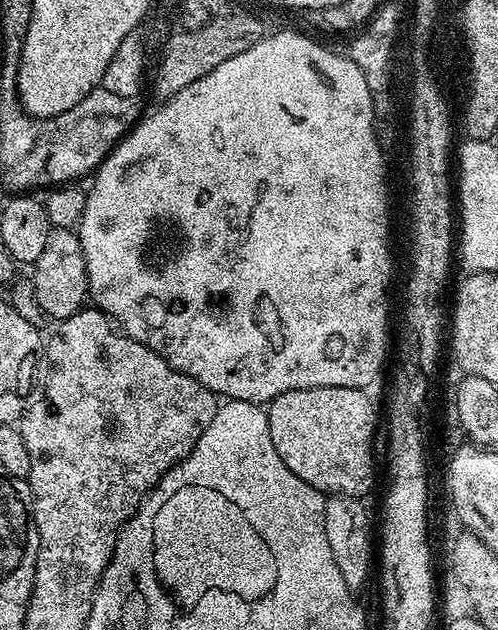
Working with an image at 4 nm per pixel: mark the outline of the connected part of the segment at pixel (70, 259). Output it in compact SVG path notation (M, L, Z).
M49 227L46 246L43 247L42 254L38 254L30 279L35 288L36 302L45 317L52 319L53 316L53 321L59 322L85 307L89 299L88 271L80 252L80 237L73 229Z

